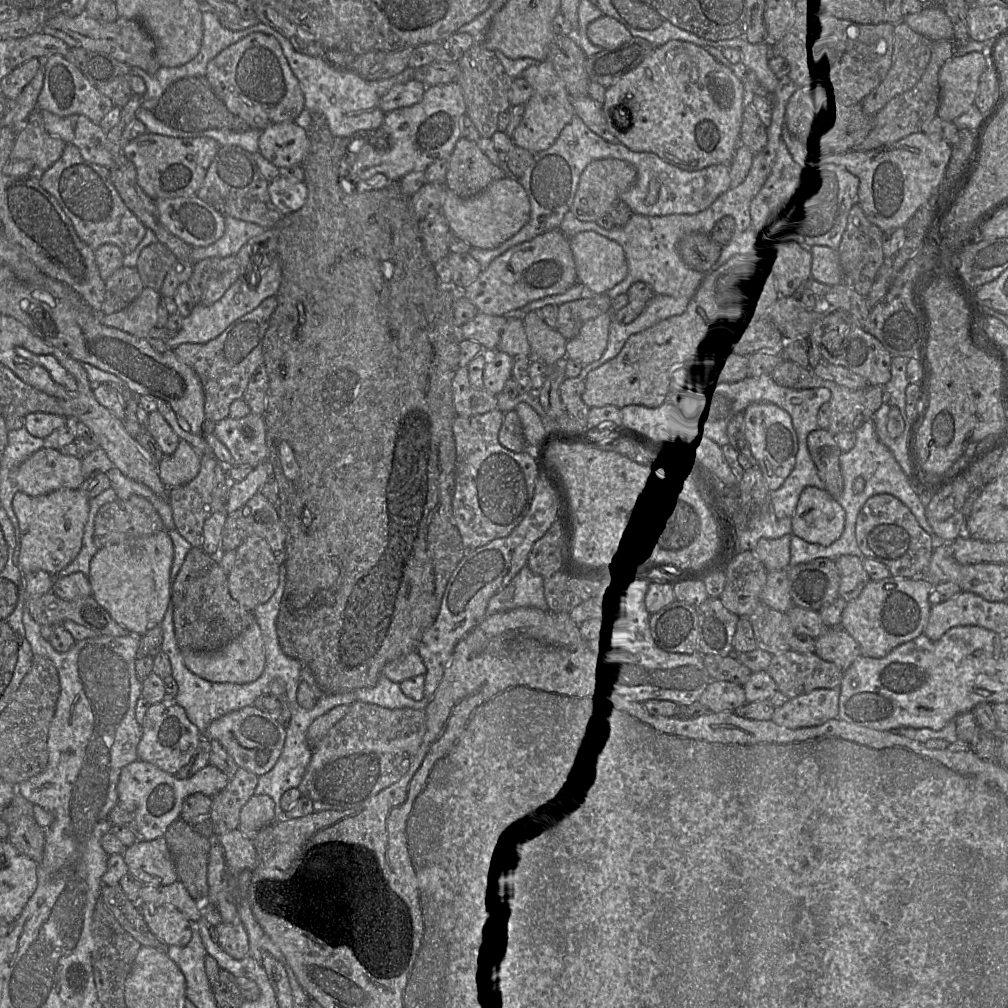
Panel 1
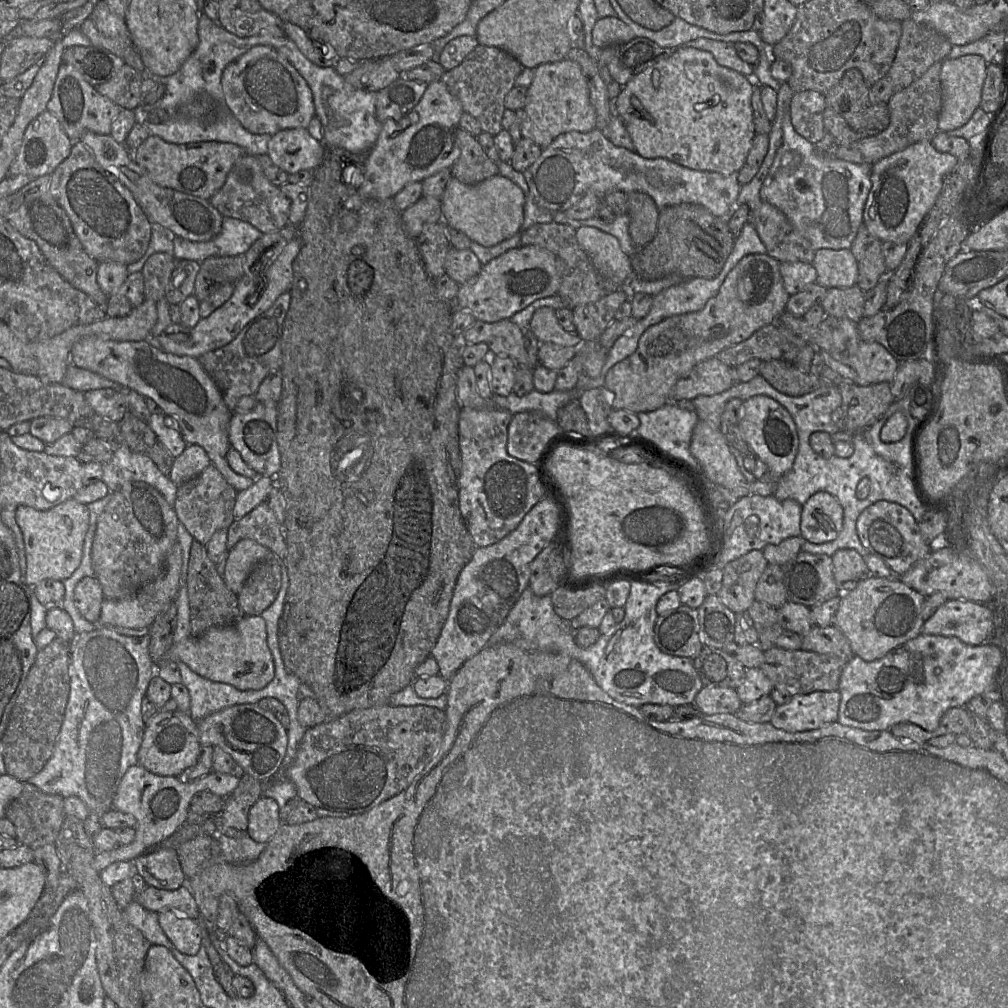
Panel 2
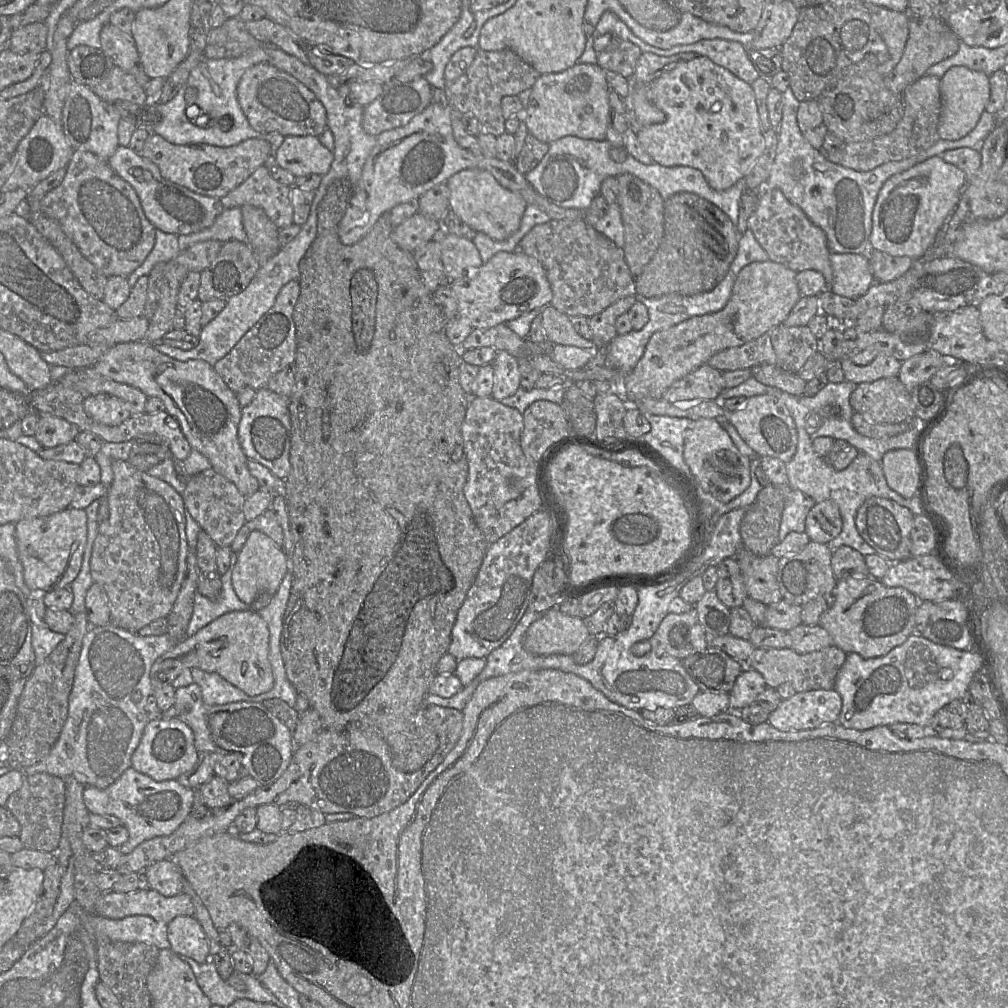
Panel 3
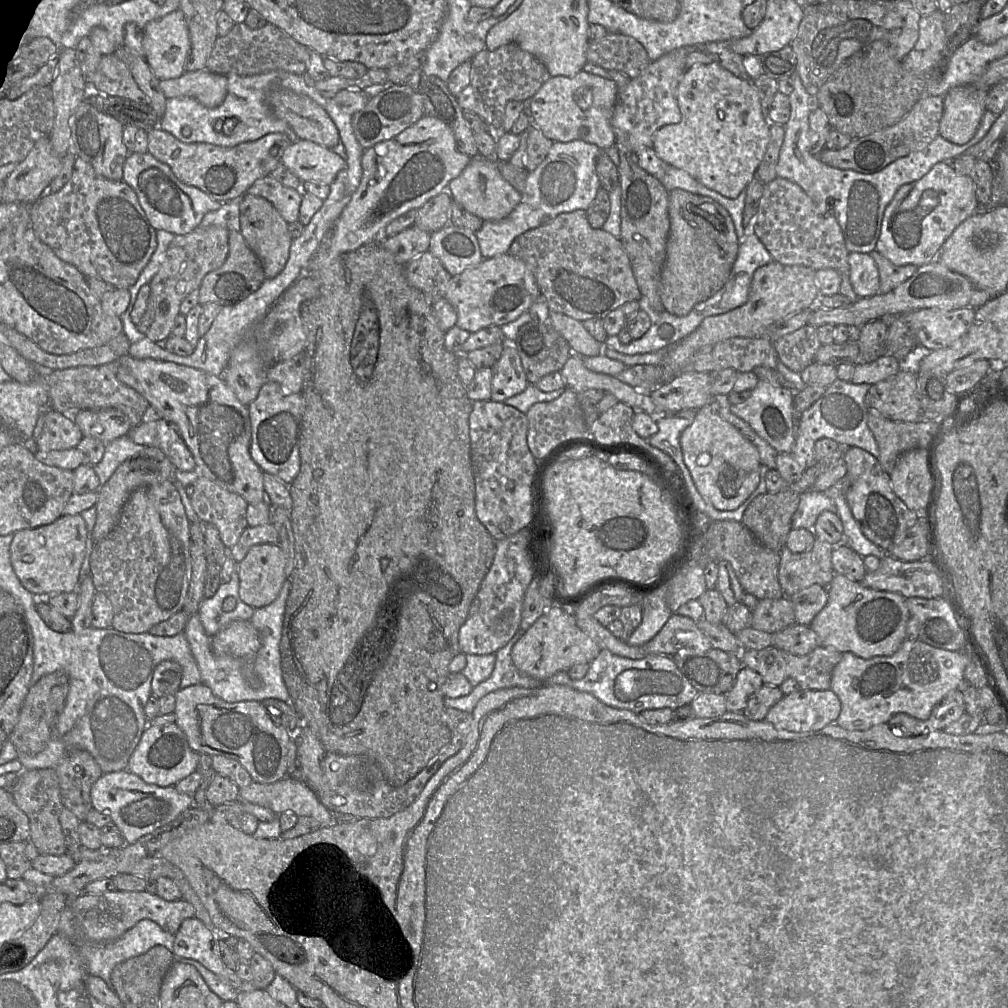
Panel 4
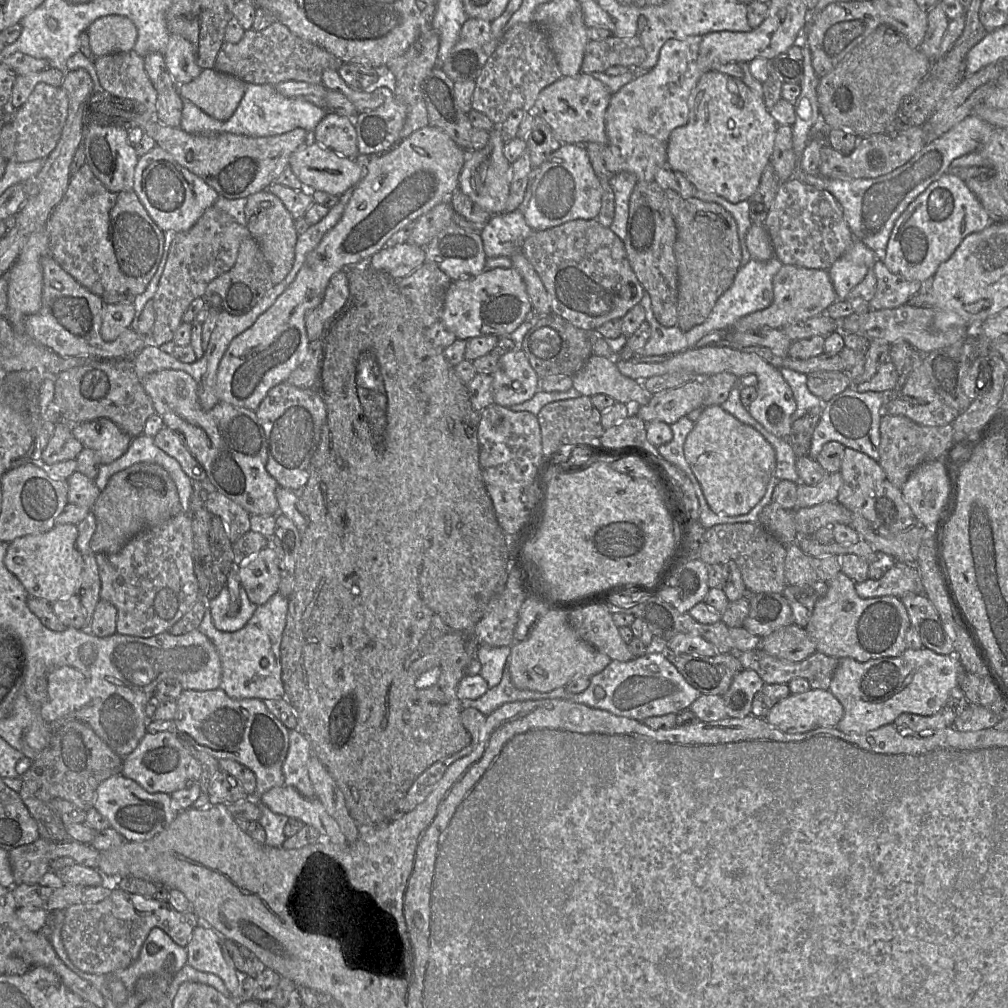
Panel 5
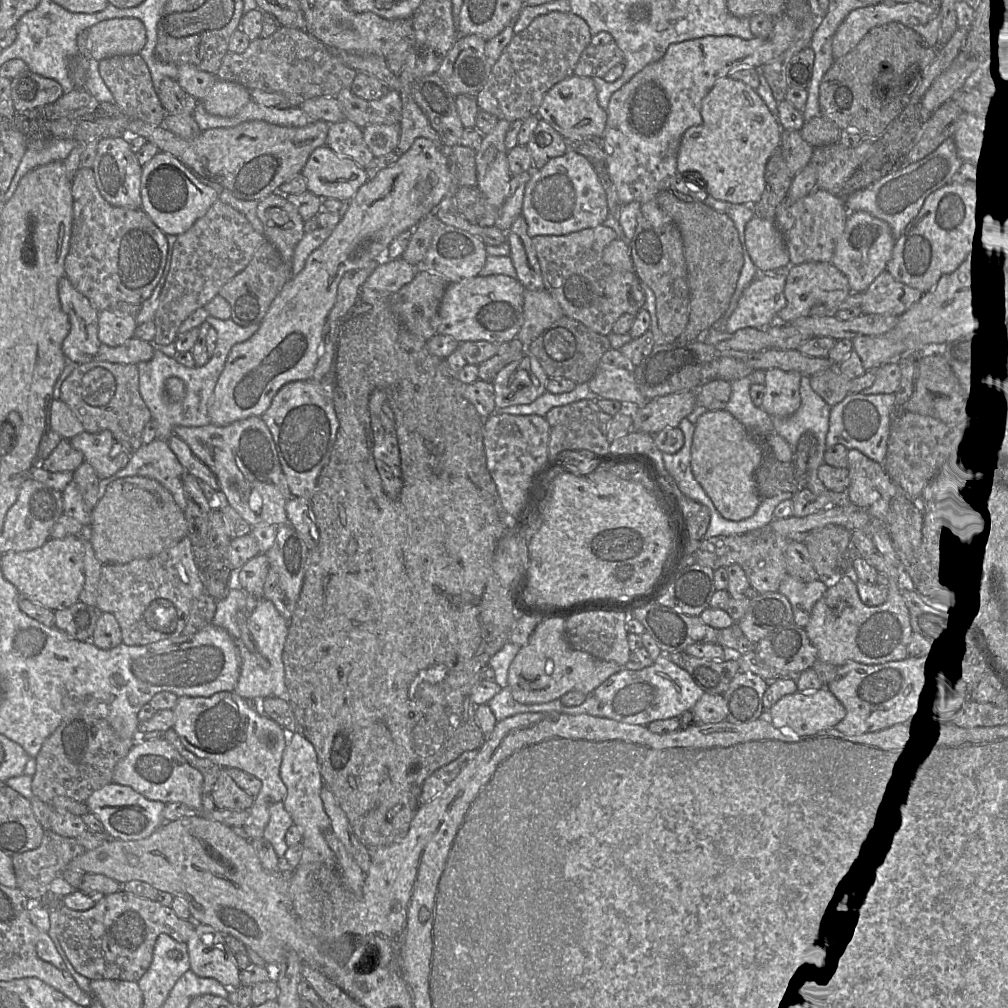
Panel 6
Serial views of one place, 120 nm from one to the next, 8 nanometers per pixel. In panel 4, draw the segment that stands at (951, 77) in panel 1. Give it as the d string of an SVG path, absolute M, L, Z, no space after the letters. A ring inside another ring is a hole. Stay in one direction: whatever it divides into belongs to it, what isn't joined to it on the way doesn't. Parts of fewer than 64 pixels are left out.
M973 84L950 89L943 97L939 136L957 145L968 143L986 111L987 95Z

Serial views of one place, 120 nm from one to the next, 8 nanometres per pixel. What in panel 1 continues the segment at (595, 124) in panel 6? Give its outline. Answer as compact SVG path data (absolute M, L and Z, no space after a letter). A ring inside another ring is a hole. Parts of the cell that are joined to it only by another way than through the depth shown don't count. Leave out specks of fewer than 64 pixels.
M548 60L526 68L519 78L530 83L534 94L525 104L525 113L511 140L514 145L525 148L532 153L538 153L554 144L576 112L564 81L558 76Z

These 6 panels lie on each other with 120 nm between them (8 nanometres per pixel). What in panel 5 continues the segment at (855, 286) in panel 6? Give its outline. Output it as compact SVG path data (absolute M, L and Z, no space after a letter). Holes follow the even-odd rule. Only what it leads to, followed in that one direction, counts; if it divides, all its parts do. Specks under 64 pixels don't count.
M854 238L849 250L828 269L838 299L846 299L878 259L875 251Z

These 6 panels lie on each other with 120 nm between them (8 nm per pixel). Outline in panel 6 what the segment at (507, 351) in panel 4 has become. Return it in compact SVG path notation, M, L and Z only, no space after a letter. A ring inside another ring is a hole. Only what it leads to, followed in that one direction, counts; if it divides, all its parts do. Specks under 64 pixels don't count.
M526 347L518 359L506 364L497 373L493 381L496 407L533 402L547 391L547 380L548 375Z

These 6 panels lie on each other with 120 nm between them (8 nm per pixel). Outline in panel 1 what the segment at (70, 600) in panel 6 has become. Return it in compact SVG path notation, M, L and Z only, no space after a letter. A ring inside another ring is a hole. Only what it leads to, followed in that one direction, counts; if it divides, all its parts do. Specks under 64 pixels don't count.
M59 489L41 496L29 496L22 491L15 493L12 505L19 522L21 547L18 564L23 573L43 570L56 575L76 559L82 547L84 528L88 520L88 500L79 489Z

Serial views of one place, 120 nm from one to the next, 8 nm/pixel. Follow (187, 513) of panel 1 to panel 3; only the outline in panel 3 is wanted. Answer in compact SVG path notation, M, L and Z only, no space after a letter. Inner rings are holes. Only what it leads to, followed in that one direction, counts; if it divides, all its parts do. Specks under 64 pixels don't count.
M210 467L189 478L181 497L186 510L217 547L230 547L238 531L246 522L243 512L246 497L237 487Z

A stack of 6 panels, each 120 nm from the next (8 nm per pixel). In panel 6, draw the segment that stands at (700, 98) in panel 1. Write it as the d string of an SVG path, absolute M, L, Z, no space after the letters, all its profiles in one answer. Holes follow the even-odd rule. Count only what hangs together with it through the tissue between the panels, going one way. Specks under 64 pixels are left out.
M728 76L718 79L702 100L701 125L690 127L683 134L677 156L677 171L693 188L705 190L717 200L732 204L757 203L765 189L766 165L773 152L780 148L782 128L756 90Z

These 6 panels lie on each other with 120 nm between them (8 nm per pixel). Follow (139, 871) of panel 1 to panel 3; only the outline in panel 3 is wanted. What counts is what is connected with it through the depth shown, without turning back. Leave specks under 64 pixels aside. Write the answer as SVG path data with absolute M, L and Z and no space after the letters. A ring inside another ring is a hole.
M172 858L150 865L144 870L151 889L171 897L183 892L184 876L181 868Z

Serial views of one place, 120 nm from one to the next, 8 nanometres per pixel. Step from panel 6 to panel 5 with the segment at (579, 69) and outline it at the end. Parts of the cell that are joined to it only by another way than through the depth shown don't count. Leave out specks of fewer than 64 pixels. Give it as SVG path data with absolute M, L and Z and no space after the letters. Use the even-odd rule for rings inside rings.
M611 35L604 40L587 43L581 73L605 72L612 66L638 68L645 59L646 51L638 38Z

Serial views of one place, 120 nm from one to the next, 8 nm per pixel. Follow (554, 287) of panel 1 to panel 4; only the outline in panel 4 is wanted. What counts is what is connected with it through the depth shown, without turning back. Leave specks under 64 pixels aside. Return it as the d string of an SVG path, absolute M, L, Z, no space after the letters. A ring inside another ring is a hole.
M505 253L485 258L478 265L452 276L444 298L455 308L456 326L473 333L514 321L529 311L540 295L535 276L528 265L520 258Z

